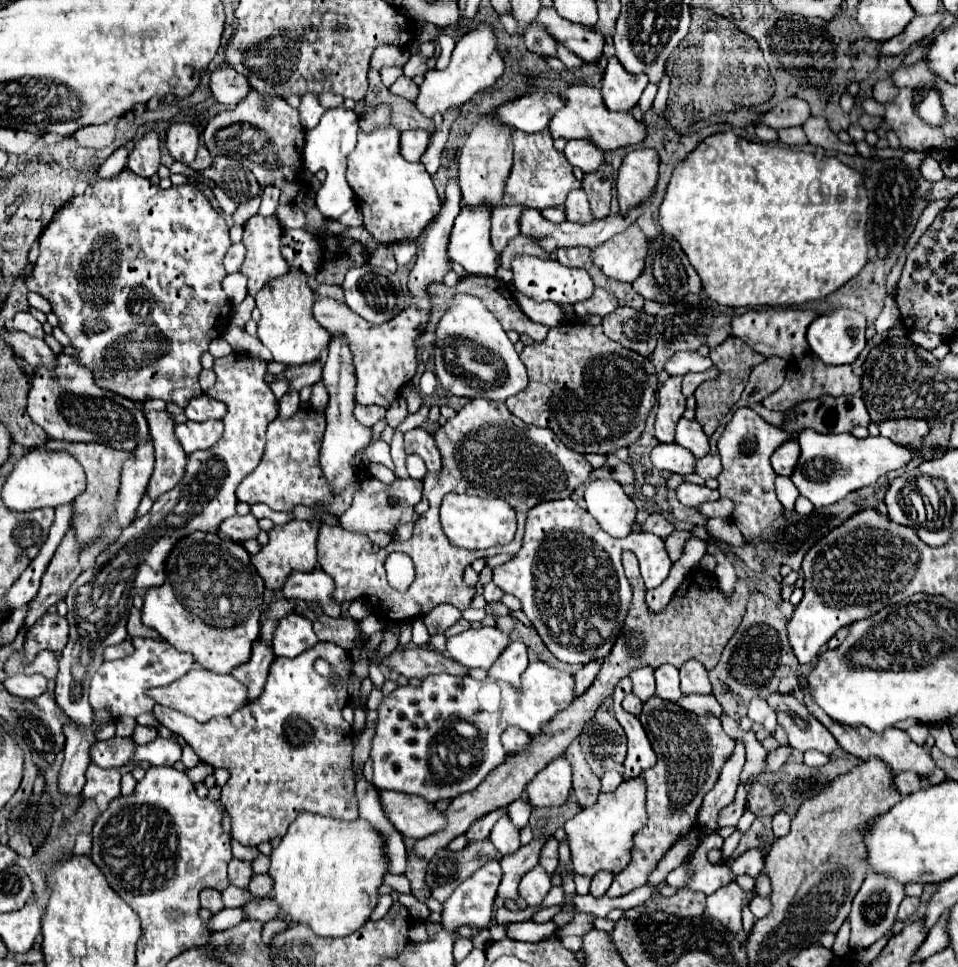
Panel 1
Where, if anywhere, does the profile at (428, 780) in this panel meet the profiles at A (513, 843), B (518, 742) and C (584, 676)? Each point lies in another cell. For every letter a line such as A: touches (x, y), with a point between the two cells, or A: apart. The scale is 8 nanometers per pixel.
A: apart
B: touches (505, 730)
C: touches (573, 686)

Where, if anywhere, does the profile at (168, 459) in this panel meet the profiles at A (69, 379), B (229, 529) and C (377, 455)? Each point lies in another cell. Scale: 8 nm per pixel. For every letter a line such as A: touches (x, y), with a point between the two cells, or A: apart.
A: touches (148, 425)
B: apart
C: apart

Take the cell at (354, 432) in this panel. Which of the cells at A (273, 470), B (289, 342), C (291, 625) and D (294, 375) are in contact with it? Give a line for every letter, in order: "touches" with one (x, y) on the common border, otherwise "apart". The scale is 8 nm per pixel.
A: touches (321, 468)
B: touches (327, 348)
C: apart
D: touches (321, 371)

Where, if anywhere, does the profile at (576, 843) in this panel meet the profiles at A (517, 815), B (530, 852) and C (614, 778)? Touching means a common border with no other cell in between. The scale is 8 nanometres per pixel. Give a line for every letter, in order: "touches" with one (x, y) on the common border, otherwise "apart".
A: apart
B: apart
C: touches (614, 789)

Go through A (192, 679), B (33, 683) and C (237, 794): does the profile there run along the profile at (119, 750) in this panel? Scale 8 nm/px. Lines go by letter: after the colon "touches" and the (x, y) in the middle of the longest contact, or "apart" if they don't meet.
A: apart
B: apart
C: apart

